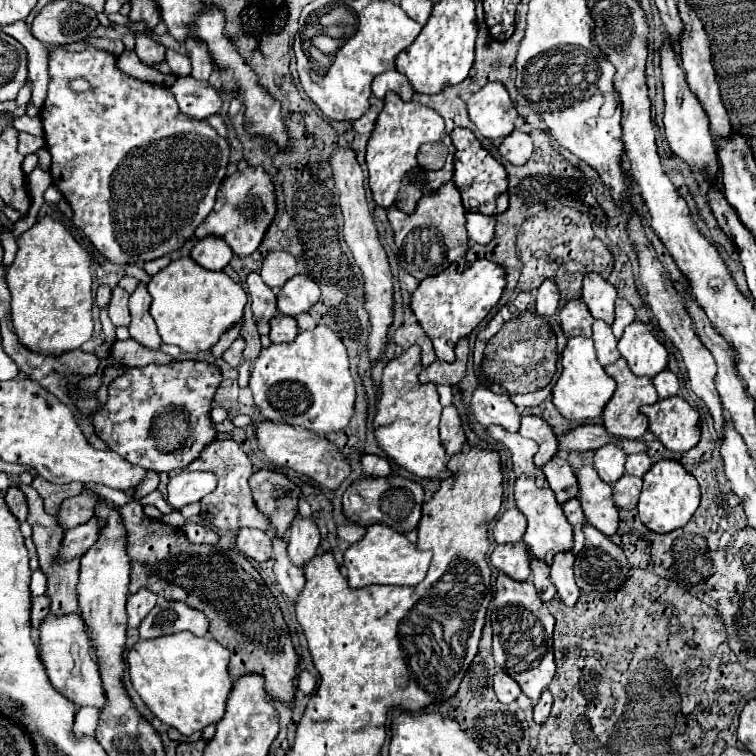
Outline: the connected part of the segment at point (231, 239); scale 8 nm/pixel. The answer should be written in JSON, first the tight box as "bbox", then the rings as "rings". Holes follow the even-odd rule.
{"bbox":[196,166,276,256],"rings":[[[248,166],[242,172],[228,176],[220,190],[216,204],[208,218],[196,228],[196,238],[202,240],[206,236],[220,236],[228,242],[236,256],[250,256],[262,244],[270,224],[276,216],[276,194],[274,194],[274,180],[262,166]],[[246,206],[252,206],[248,212]]]}

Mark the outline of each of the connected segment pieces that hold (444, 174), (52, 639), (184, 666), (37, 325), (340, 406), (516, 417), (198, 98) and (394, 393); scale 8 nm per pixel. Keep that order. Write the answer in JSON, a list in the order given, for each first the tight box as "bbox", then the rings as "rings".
[{"bbox":[366,70,454,212],"rings":[[[388,70],[388,72],[376,76],[374,82],[372,82],[372,92],[378,98],[386,96],[384,108],[378,114],[374,132],[372,132],[372,136],[368,140],[368,146],[366,146],[368,184],[370,190],[372,190],[374,202],[382,208],[398,206],[404,212],[414,212],[416,204],[422,196],[436,192],[442,184],[450,182],[452,174],[454,174],[452,156],[448,156],[446,166],[438,172],[422,170],[416,162],[416,154],[418,154],[418,148],[422,144],[446,140],[448,134],[446,134],[446,128],[444,128],[444,120],[440,120],[440,114],[432,112],[432,108],[424,108],[422,104],[408,102],[408,100],[412,100],[414,88],[408,82],[408,78],[404,74],[400,74],[398,70]]]},{"bbox":[38,612,106,708],"rings":[[[78,612],[70,614],[48,614],[40,624],[38,634],[40,644],[40,660],[46,668],[46,674],[52,682],[52,686],[62,692],[66,698],[76,702],[76,706],[96,706],[102,708],[106,704],[102,680],[98,674],[98,664],[92,656],[92,644],[86,634],[84,620]]]},{"bbox":[128,632,232,736],"rings":[[[178,632],[154,640],[138,640],[134,648],[128,652],[130,678],[134,690],[140,694],[144,704],[152,710],[152,714],[168,726],[174,726],[180,734],[190,736],[198,730],[204,730],[210,724],[216,724],[226,710],[228,694],[232,692],[232,680],[228,676],[228,658],[230,652],[220,646],[216,640],[192,636],[192,632]]]},{"bbox":[6,218,92,356],"rings":[[[42,218],[18,240],[14,264],[6,270],[12,294],[12,324],[18,342],[38,354],[60,356],[92,336],[92,274],[88,252],[54,218]]]},{"bbox":[250,326,356,434],"rings":[[[324,326],[300,332],[290,344],[272,344],[254,362],[250,390],[258,410],[270,422],[300,426],[316,434],[340,432],[354,414],[356,384],[350,376],[348,352],[340,338]]]},{"bbox":[472,386,522,432],"rings":[[[480,386],[472,396],[472,410],[476,420],[484,426],[498,424],[508,432],[520,430],[522,414],[508,394],[494,394],[492,390]]]},{"bbox":[170,76,222,118],"rings":[[[192,76],[178,78],[170,90],[176,96],[180,110],[192,118],[208,118],[218,114],[222,106],[222,98],[214,86],[204,80],[196,80]]]},{"bbox":[374,346,450,480],"rings":[[[420,346],[408,348],[396,360],[390,360],[384,366],[382,382],[380,382],[380,400],[376,406],[374,432],[380,448],[402,468],[422,478],[438,478],[444,480],[450,476],[446,470],[446,452],[440,444],[438,422],[442,414],[442,404],[438,400],[436,386],[432,382],[422,384],[418,374],[422,372],[420,362]]]}]

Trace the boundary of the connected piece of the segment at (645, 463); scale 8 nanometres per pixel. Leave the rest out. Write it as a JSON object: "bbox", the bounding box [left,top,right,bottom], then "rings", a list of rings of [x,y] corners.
{"bbox":[626,452,652,478],"rings":[[[642,452],[642,454],[630,454],[628,462],[626,462],[626,474],[642,478],[650,470],[650,466],[652,466],[652,460],[648,458],[646,452]]]}

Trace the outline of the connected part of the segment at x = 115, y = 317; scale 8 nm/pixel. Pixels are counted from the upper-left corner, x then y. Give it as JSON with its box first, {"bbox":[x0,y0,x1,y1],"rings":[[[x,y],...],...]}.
{"bbox":[108,286,130,328],"rings":[[[116,286],[112,290],[112,300],[110,300],[110,306],[108,306],[108,314],[110,314],[110,318],[116,326],[126,326],[128,328],[128,324],[130,324],[128,298],[130,298],[130,294],[126,290],[122,290],[120,286]]]}

